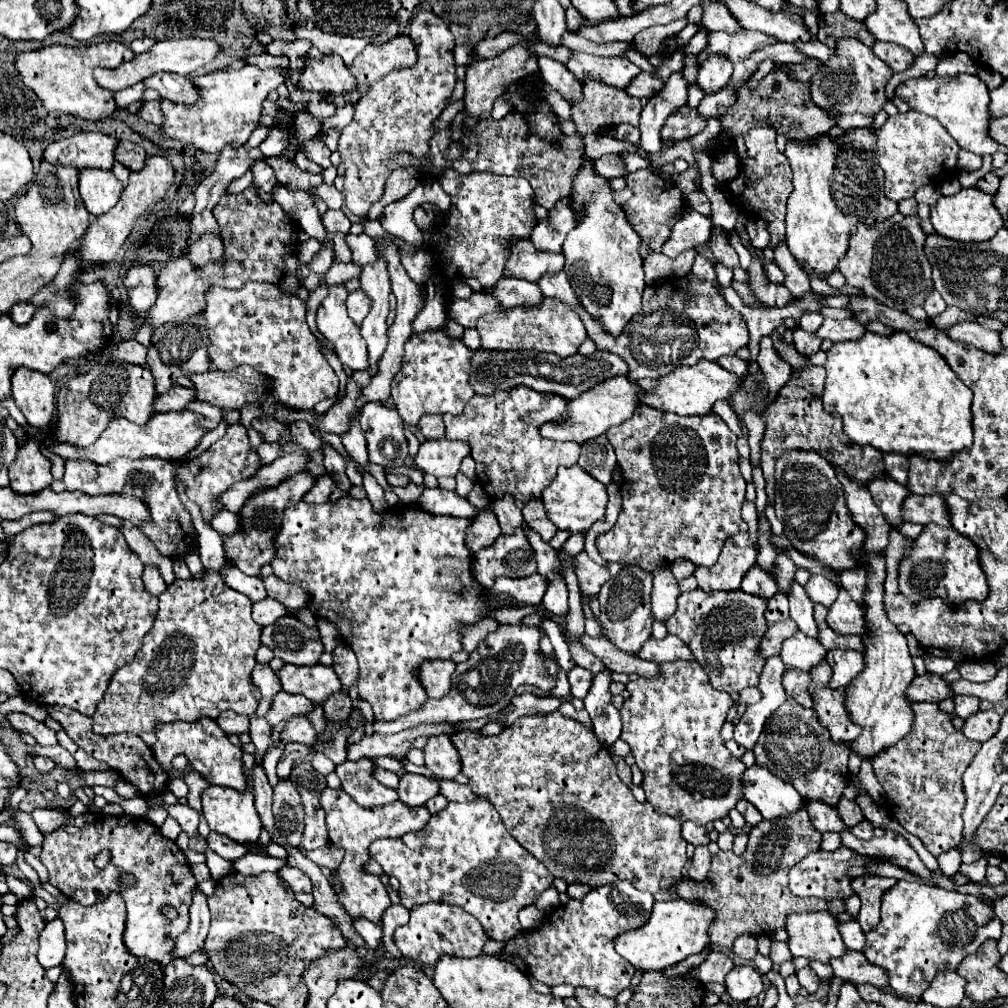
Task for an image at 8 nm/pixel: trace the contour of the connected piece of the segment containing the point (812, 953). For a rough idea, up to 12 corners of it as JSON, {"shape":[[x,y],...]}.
{"shape":[[828,912],[790,914],[792,956],[824,964],[846,948]]}

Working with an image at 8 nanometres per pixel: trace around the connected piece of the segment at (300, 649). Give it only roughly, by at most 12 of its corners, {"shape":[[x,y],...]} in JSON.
{"shape":[[294,616],[264,628],[262,644],[294,666],[324,654],[318,628]]}

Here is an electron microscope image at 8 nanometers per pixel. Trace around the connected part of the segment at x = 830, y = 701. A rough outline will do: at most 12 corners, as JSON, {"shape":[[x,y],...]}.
{"shape":[[826,660],[810,670],[808,692],[832,742],[852,742],[860,728],[844,712],[844,692],[828,688]]}

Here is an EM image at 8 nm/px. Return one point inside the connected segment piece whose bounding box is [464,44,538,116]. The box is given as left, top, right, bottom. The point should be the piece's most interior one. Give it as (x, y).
(486, 79)

